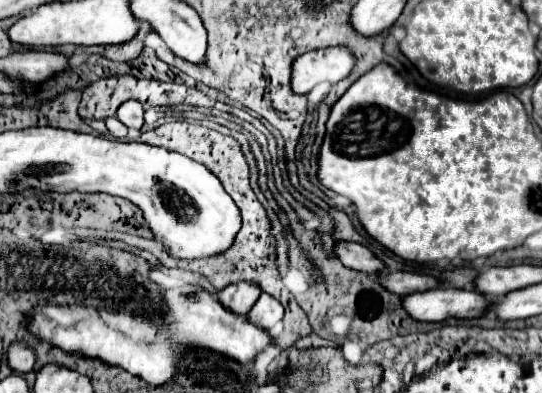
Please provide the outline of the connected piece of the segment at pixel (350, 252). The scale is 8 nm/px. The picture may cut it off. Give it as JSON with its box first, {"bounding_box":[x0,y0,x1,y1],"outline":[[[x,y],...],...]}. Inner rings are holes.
{"bounding_box":[337,243,385,275],"outline":[[[337,243],[337,255],[343,261],[343,265],[347,265],[349,269],[357,269],[363,271],[367,275],[379,275],[385,271],[385,263],[375,257],[367,247],[359,245],[359,243]]]}

